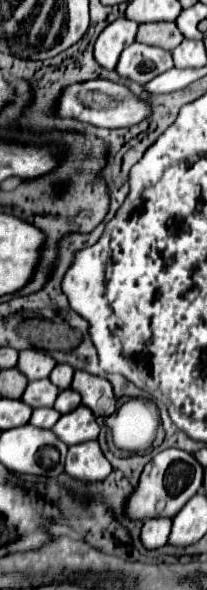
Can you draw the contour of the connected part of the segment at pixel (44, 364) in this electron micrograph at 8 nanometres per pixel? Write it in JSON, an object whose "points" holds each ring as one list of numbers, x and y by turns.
{"points":[[26,349,26,351,20,351,20,359,16,367,22,371,22,375,28,377,28,381,36,381,36,379,48,377,54,365,56,361,48,353,38,349]]}

